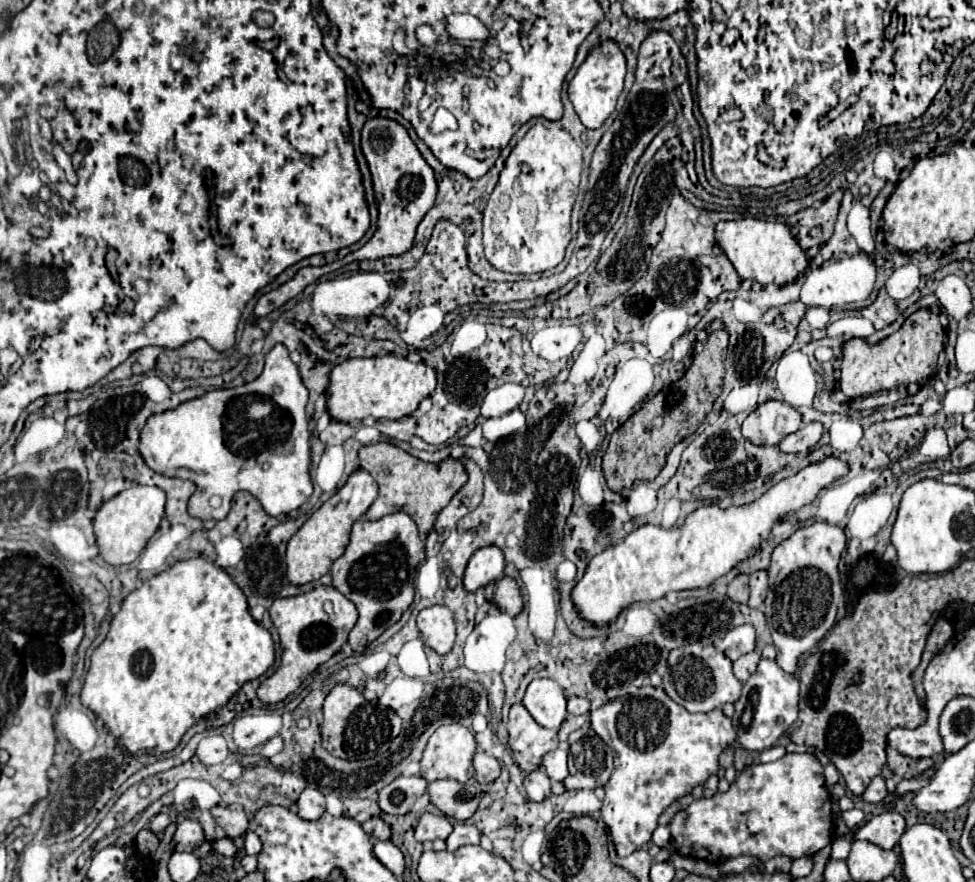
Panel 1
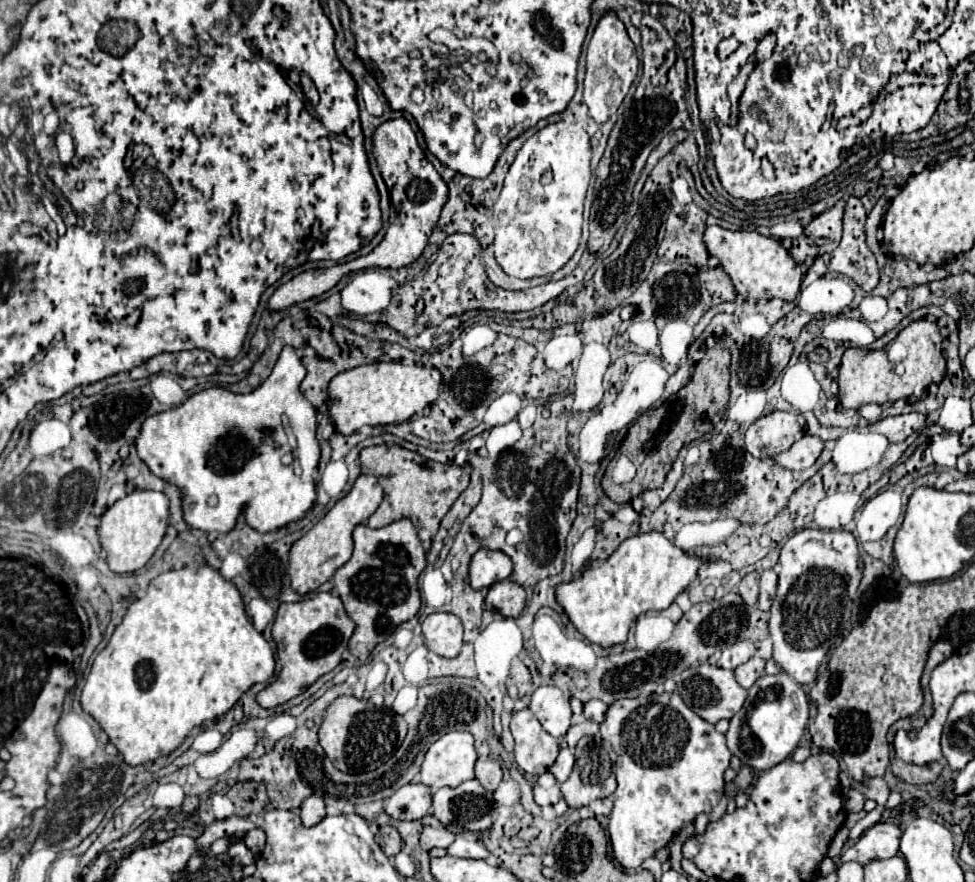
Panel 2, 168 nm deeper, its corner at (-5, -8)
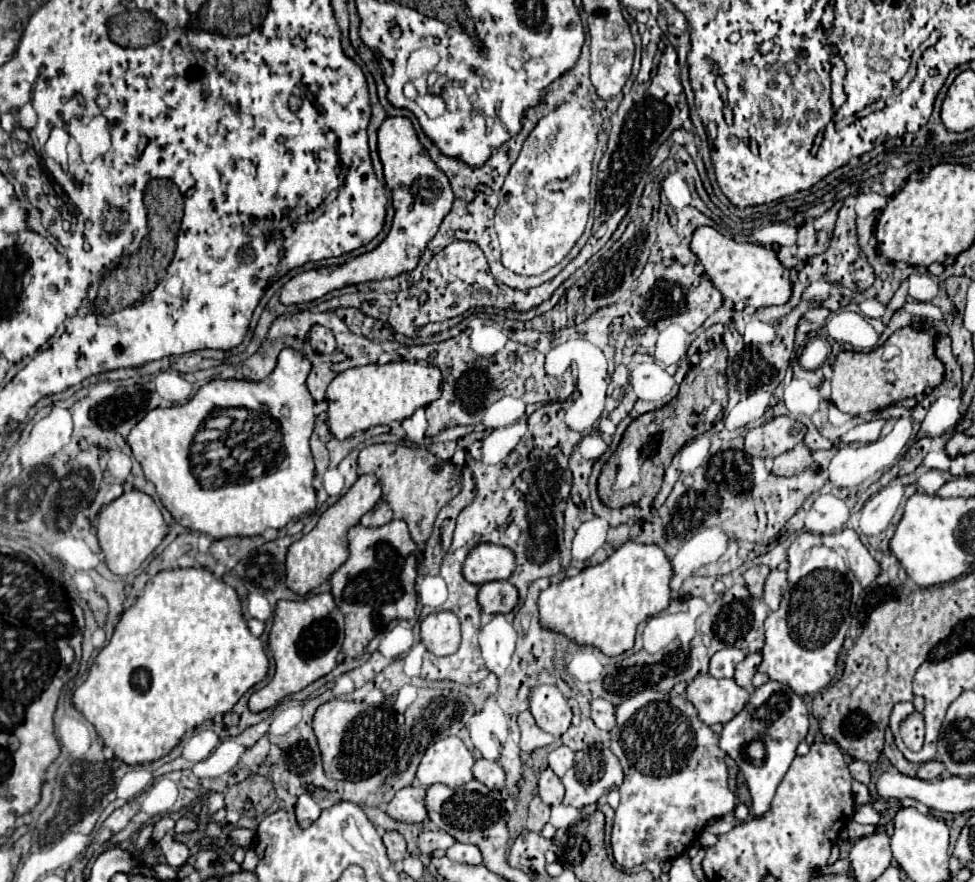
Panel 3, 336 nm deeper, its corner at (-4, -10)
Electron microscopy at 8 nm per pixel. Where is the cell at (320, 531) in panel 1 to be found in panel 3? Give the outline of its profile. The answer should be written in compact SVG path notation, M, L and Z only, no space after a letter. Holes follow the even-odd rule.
M364 474L360 476L354 486L336 502L332 504L318 520L312 532L304 534L298 542L294 542L288 548L286 556L286 586L300 594L306 596L314 588L318 588L322 582L326 582L346 560L348 560L348 530L360 522L360 518L372 510L378 500L380 500L380 482L374 474Z

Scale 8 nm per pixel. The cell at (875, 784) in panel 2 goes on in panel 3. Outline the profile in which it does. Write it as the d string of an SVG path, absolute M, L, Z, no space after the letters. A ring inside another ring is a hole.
M852 760L848 764L848 770L850 770L850 774L852 774L854 780L858 780L858 782L862 782L866 786L870 784L870 764L860 762L860 760Z

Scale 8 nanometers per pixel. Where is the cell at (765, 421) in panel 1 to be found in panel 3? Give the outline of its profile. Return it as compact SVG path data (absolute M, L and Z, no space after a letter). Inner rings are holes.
M776 416L746 434L744 450L754 458L776 458L802 442L804 434L806 426L800 420L792 416Z

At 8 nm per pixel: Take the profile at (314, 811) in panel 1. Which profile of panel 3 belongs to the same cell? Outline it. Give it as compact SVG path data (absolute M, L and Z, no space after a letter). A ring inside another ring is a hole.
M302 794L300 798L298 798L298 804L296 804L296 818L298 818L298 824L302 826L302 828L308 828L312 822L316 822L318 820L318 816L320 816L320 806L318 806L318 802L310 796L310 794Z

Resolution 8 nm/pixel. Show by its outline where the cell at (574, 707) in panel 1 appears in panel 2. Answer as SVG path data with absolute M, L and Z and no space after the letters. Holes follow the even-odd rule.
M589 700L589 702L585 704L585 718L601 724L601 722L605 720L607 708L609 708L609 706L607 706L605 702L601 702L601 700Z

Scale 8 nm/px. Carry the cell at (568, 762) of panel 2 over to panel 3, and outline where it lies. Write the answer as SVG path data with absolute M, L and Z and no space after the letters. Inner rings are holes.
M558 746L548 754L548 764L558 778L562 778L566 770L572 768L572 762L574 762L574 752L568 746Z

